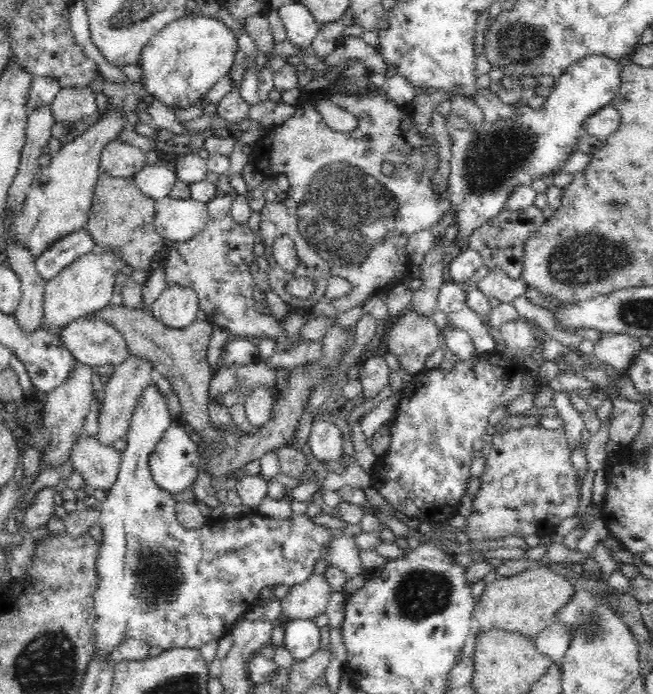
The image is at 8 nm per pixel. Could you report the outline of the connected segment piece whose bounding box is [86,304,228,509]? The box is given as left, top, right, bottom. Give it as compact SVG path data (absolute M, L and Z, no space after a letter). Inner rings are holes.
M111 304L86 318L98 318L104 320L108 325L114 326L124 336L131 355L150 362L160 375L167 377L171 382L182 407L176 422L184 428L190 427L195 437L199 437L200 444L205 444L205 456L200 457L199 470L196 472L196 480L194 480L191 490L197 499L202 500L210 509L217 506L222 506L225 509L226 504L220 504L218 501L216 491L210 483L212 478L206 471L206 463L210 460L212 448L218 444L218 441L225 440L228 434L216 429L209 417L209 403L211 402L209 390L213 376L207 360L207 350L215 326L208 320L196 320L185 328L171 328L153 318L150 312Z

